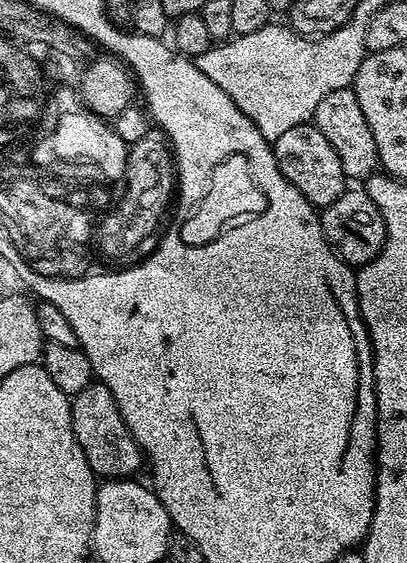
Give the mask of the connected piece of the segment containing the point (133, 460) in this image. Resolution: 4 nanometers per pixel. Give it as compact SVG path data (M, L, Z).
M93 381L82 392L71 395L72 427L76 442L82 448L93 474L101 479L132 478L142 470L140 446L132 433L126 428L122 416L118 412L118 404L114 404L114 396L110 396L110 388Z

